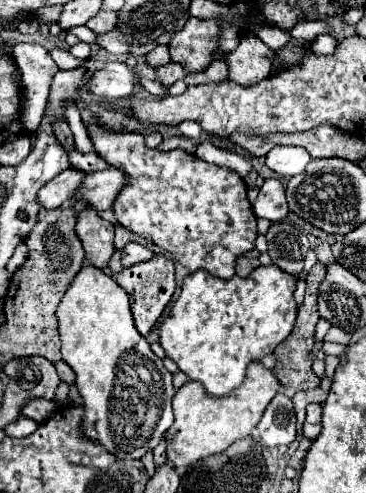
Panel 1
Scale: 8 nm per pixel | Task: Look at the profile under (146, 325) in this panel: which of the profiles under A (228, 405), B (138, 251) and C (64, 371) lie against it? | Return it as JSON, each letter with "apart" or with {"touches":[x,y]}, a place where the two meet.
{"A":"apart","B":{"touches":[140,262]},"C":"apart"}

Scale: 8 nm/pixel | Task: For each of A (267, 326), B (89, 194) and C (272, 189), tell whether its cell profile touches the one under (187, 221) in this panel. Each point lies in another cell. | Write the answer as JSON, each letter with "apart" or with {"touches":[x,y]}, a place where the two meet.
{"A":{"touches":[211,274]},"B":{"touches":[123,186]},"C":{"touches":[253,211]}}

